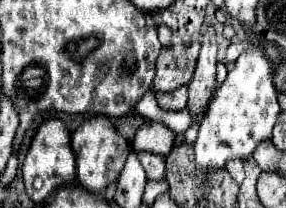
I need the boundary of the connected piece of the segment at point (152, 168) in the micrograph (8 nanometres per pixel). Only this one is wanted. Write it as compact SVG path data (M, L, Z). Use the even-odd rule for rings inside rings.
M138 153L140 163L144 165L148 179L162 179L166 175L166 159L156 153Z

